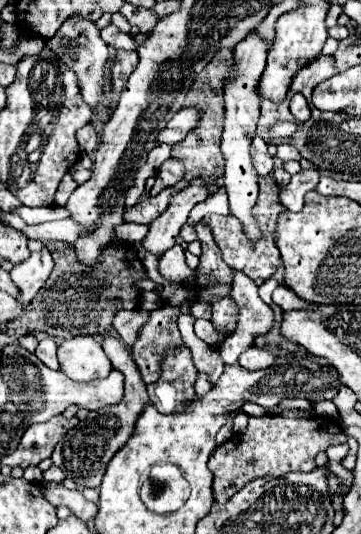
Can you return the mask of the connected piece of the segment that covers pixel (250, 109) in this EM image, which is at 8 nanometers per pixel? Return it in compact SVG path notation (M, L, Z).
M257 29L251 31L235 47L233 79L229 79L227 85L225 85L225 129L223 129L223 141L221 141L221 151L223 151L223 157L225 157L225 177L223 177L223 181L225 181L225 187L227 187L227 193L229 193L229 209L237 219L241 219L241 223L245 225L245 233L253 241L257 241L261 237L257 221L251 215L251 209L257 201L257 179L259 177L257 177L257 173L251 165L249 145L255 137L255 127L257 127L257 121L259 121L261 95L257 93L257 83L259 83L259 77L265 69L267 51L269 51L269 43L257 35Z

